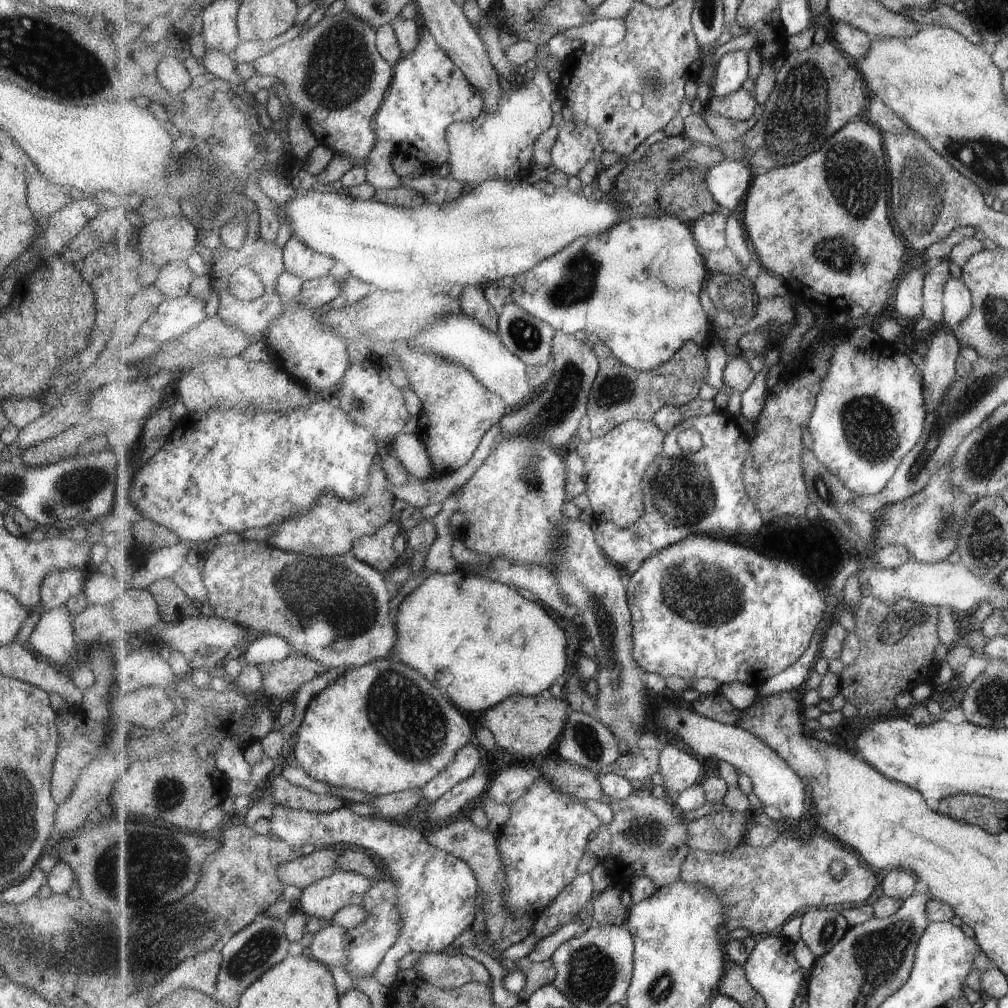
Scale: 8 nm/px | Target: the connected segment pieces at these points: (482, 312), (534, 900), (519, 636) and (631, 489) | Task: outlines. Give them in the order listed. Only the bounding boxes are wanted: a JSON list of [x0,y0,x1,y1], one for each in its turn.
[[459,286,500,333],[497,774,602,918],[393,568,569,714],[575,419,666,529]]

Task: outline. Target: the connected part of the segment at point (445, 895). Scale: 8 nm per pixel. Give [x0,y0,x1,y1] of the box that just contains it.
[271,805,478,987]

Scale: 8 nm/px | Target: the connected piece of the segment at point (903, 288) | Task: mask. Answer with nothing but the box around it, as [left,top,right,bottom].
[895,265,927,318]

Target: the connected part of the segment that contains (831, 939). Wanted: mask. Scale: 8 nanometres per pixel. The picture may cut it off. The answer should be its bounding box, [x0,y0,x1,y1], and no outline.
[802,908,850,958]

